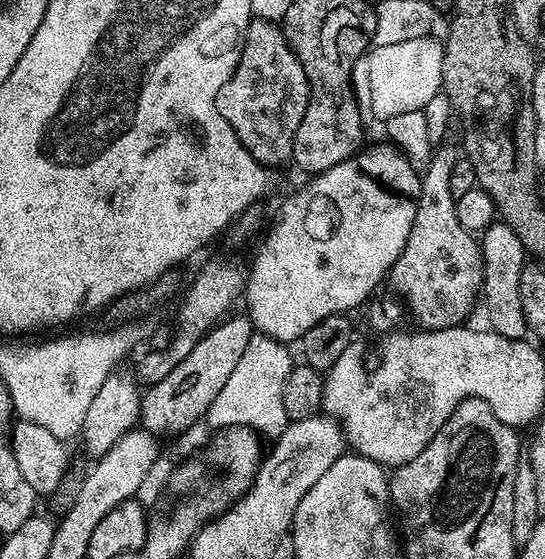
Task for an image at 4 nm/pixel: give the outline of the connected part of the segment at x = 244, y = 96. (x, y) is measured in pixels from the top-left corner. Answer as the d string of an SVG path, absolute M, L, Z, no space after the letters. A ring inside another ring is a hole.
M253 18L244 35L244 45L234 74L218 90L218 114L230 122L245 152L265 166L288 164L292 159L294 138L308 109L310 89L306 70L275 20Z

